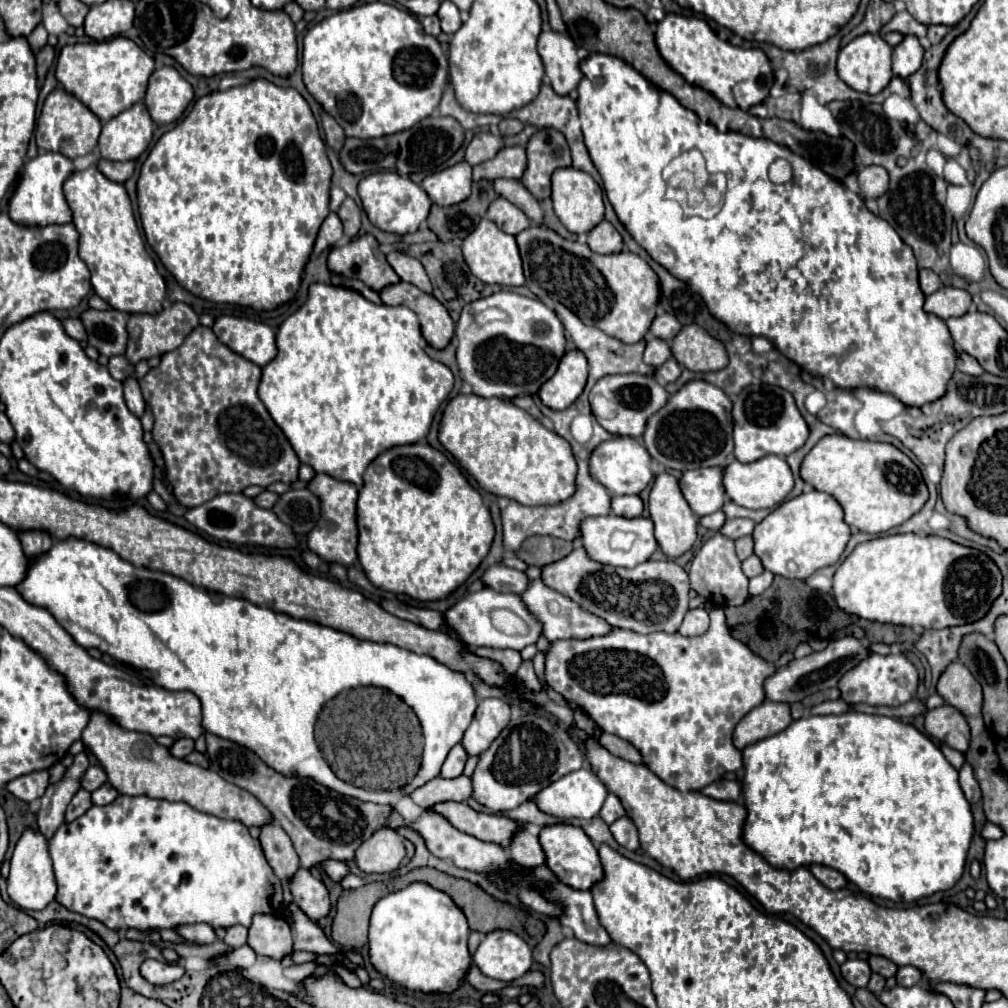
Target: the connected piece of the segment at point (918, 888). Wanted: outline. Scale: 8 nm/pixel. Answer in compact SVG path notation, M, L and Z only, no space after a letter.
M848 712L838 716L810 716L794 720L786 730L758 740L742 750L744 754L744 800L746 800L746 826L744 826L744 842L762 854L776 868L798 868L810 864L830 866L842 872L852 884L856 884L862 892L878 898L886 898L892 902L914 902L920 898L928 898L936 892L950 890L964 872L968 848L974 838L974 816L970 802L964 798L964 792L958 784L958 770L944 758L940 748L920 730L910 724L904 724L896 718L864 714L864 712Z

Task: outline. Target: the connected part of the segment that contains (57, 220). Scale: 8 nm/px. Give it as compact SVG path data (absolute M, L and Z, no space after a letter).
M42 152L20 170L20 180L16 192L8 204L8 214L14 222L26 226L46 226L46 224L66 224L72 222L72 210L64 198L62 184L74 172L72 160L60 152Z

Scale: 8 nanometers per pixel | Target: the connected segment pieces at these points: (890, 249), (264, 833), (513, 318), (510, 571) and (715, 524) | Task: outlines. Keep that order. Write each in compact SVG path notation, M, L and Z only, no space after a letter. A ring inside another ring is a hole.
M590 54L582 62L580 68L584 72L584 78L578 86L578 112L580 112L580 120L582 120L582 134L586 136L586 148L590 152L590 158L592 158L594 166L598 168L600 176L604 176L604 190L606 190L606 196L608 196L610 204L614 206L620 222L626 226L626 230L632 234L632 238L656 262L660 262L668 272L672 272L682 282L688 282L688 286L692 286L692 290L696 290L704 298L704 302L706 302L706 306L708 306L708 310L712 312L714 318L724 322L736 334L764 336L764 338L772 340L776 344L776 348L786 358L790 358L794 364L798 364L802 370L808 370L814 376L830 378L838 388L874 386L882 392L894 394L896 398L900 398L908 406L922 406L922 404L934 402L936 398L940 398L940 394L944 394L944 386L952 378L952 370L956 370L956 350L954 350L952 338L948 334L946 322L942 318L934 316L934 314L924 312L924 294L922 294L920 284L918 284L918 266L916 266L916 258L914 258L912 250L900 240L896 230L892 230L892 226L884 218L872 214L866 208L864 200L858 194L848 190L838 180L828 178L828 174L824 174L820 168L812 166L802 156L794 154L788 146L776 144L768 138L752 138L752 136L746 136L746 134L740 134L740 132L718 132L716 126L698 122L698 116L692 110L680 106L678 100L672 98L672 94L660 90L658 86L652 86L640 72L636 72L632 66L628 66L624 60L620 60L616 56ZM692 148L702 152L708 172L722 172L728 180L724 206L710 220L704 220L700 216L684 218L684 214L680 210L680 204L664 200L664 184L662 184L664 166L668 166L670 160L674 160L676 156L680 156L682 152L692 150ZM776 158L788 160L792 164L792 172L794 172L792 180L786 182L786 184L780 184L780 186L772 184L770 178L768 178L768 166Z
M276 822L262 824L260 826L260 844L262 844L268 864L272 866L276 876L286 884L292 878L292 874L296 874L296 870L300 868L298 854L292 846L290 836Z
M508 290L470 302L464 310L474 316L486 308L504 310L508 320L494 320L484 326L470 322L470 326L460 330L456 360L462 380L468 382L474 394L482 398L496 396L502 400L512 400L516 396L536 394L540 386L554 376L558 362L568 350L560 316L536 298L526 298Z
M492 566L484 572L484 582L494 588L494 590L500 590L500 592L516 592L516 594L522 594L526 592L528 584L530 584L530 578L524 574L524 572L518 572L514 568L508 568L508 566Z
M718 510L718 512L714 512L714 514L708 514L708 516L700 518L700 524L706 526L708 530L712 530L712 532L720 530L720 528L724 526L724 522L726 522L726 514L724 514L722 510Z

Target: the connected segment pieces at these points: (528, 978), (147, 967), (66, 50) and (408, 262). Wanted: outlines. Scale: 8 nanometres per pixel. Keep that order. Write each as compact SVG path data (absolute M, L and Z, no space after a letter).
M528 972L528 974L524 974L524 978L520 978L520 980L516 980L516 982L510 982L510 984L540 988L540 986L544 984L544 976L542 976L542 972Z
M146 960L140 968L140 974L156 984L156 986L164 986L164 984L172 984L178 978L184 976L184 968L178 964L168 964L168 962L158 962L158 960Z
M124 36L104 42L64 46L56 64L56 78L60 86L82 100L100 118L100 122L108 122L116 114L140 102L146 96L148 78L152 72L154 60L136 42Z
M390 252L388 262L404 282L410 282L410 284L418 286L422 292L428 292L428 294L432 292L430 278L428 278L424 266L416 258L412 258L408 254L402 254L402 252Z

